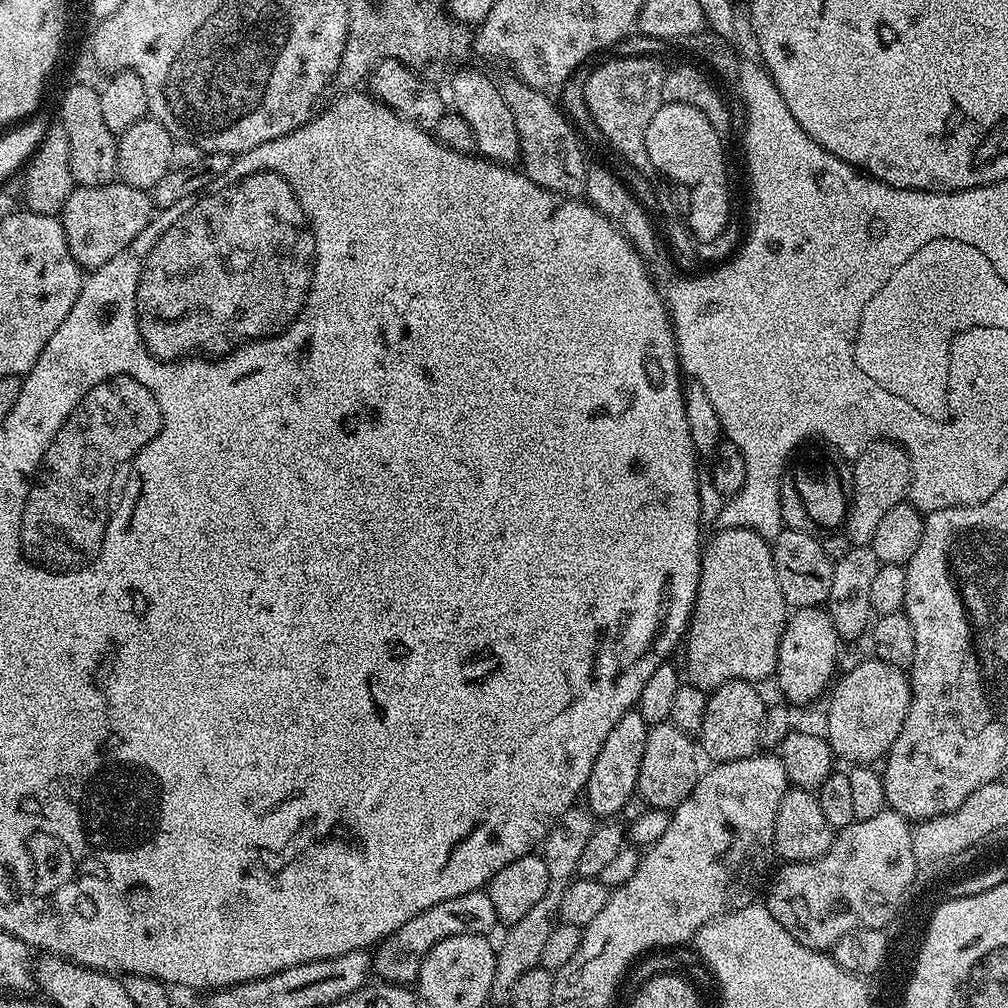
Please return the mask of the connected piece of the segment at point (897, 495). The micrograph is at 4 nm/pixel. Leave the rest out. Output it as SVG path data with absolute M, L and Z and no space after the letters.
M875 440L868 445L866 450L862 450L860 456L855 457L856 464L850 468L850 503L848 505L848 515L846 517L846 535L854 546L871 545L874 538L874 529L878 526L878 521L889 512L893 506L905 503L910 478L912 477L912 460L908 457L908 451L900 444L895 444L893 440Z

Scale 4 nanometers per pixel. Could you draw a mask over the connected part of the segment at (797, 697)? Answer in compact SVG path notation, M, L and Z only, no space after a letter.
M823 607L795 609L789 615L788 625L784 627L778 646L774 681L785 696L781 697L792 706L808 704L820 695L823 697L837 675L836 655L840 647L841 638L834 630L834 622L830 622L830 614Z

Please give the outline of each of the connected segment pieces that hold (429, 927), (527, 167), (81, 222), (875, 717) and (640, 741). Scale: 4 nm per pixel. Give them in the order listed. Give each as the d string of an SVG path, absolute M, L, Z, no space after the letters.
M487 891L458 894L458 898L446 898L446 902L438 902L430 906L430 910L422 910L406 926L394 930L385 940L375 945L372 957L373 973L381 981L390 984L411 985L422 970L422 962L438 942L458 934L474 934L488 936L492 927L497 927L498 921L494 902L490 902Z
M519 78L511 79L501 83L499 89L502 98L506 98L506 106L510 106L510 114L514 114L520 143L519 163L524 175L539 188L559 192L568 198L583 197L590 164L584 161L584 152L580 149L581 137L564 115L561 105L553 97L552 101L547 91L532 88Z
M113 182L106 186L73 187L58 219L64 228L70 254L77 264L81 269L95 270L106 266L110 258L122 254L122 250L126 250L126 246L130 246L130 242L142 234L153 215L152 197L145 189Z
M875 658L854 665L844 677L842 676L831 685L830 695L827 697L829 700L826 739L832 747L833 757L840 759L841 756L842 759L849 760L847 763L852 766L868 766L887 756L890 746L894 746L894 738L898 738L898 730L902 730L902 722L906 722L906 714L912 705L912 685L905 669L895 668Z
M633 710L618 718L606 742L602 742L602 750L598 750L598 758L594 758L594 770L590 770L588 784L582 793L583 799L588 799L586 807L593 817L619 817L623 813L626 801L637 795L638 770L642 766L642 754L646 750L649 727L639 710Z

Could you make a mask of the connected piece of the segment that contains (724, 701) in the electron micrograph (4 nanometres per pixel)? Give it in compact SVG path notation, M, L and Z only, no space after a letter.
M731 680L720 688L711 689L698 733L699 747L703 755L705 752L709 756L709 761L725 764L738 758L757 755L766 700L760 697L756 688L759 687L747 680Z

